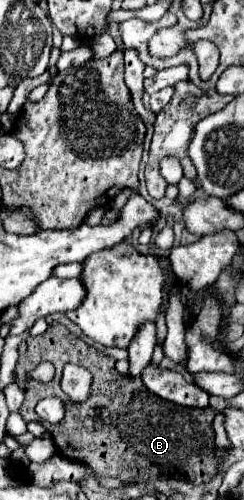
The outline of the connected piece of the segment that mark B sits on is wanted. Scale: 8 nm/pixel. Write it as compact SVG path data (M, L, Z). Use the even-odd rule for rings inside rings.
M52 322L42 336L26 338L28 350L18 360L16 380L22 384L26 400L20 408L20 414L30 422L30 408L46 396L58 396L66 402L66 416L56 426L44 426L68 460L80 460L88 464L98 478L118 478L122 482L134 478L148 482L152 478L176 478L190 484L210 482L222 460L228 456L228 450L218 450L214 442L212 420L216 412L208 408L184 408L172 402L166 402L146 390L140 378L122 376L114 368L114 358L98 352L94 346L88 346L82 338L76 338L60 322ZM40 362L52 362L56 372L50 382L30 380L24 382L26 370L34 370ZM66 364L84 366L92 374L90 398L84 402L72 402L60 388L60 372Z

